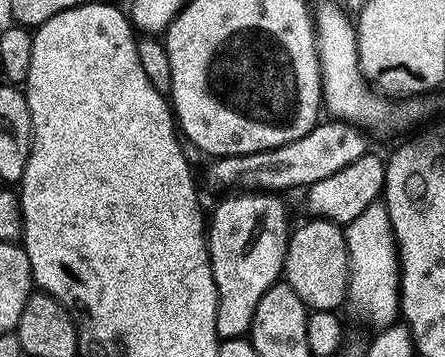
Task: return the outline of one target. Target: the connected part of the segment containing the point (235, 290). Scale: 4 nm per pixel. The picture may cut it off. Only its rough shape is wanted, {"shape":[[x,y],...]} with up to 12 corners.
{"shape":[[236,191],[206,225],[216,336],[244,337],[281,280],[283,196]]}

